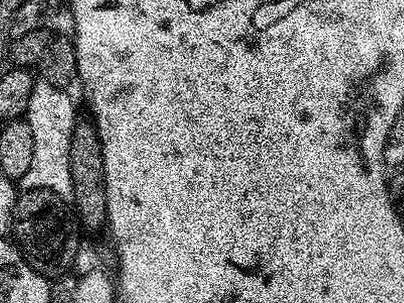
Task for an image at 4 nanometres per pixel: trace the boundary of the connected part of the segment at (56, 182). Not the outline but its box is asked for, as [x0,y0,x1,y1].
[18,81,78,196]

